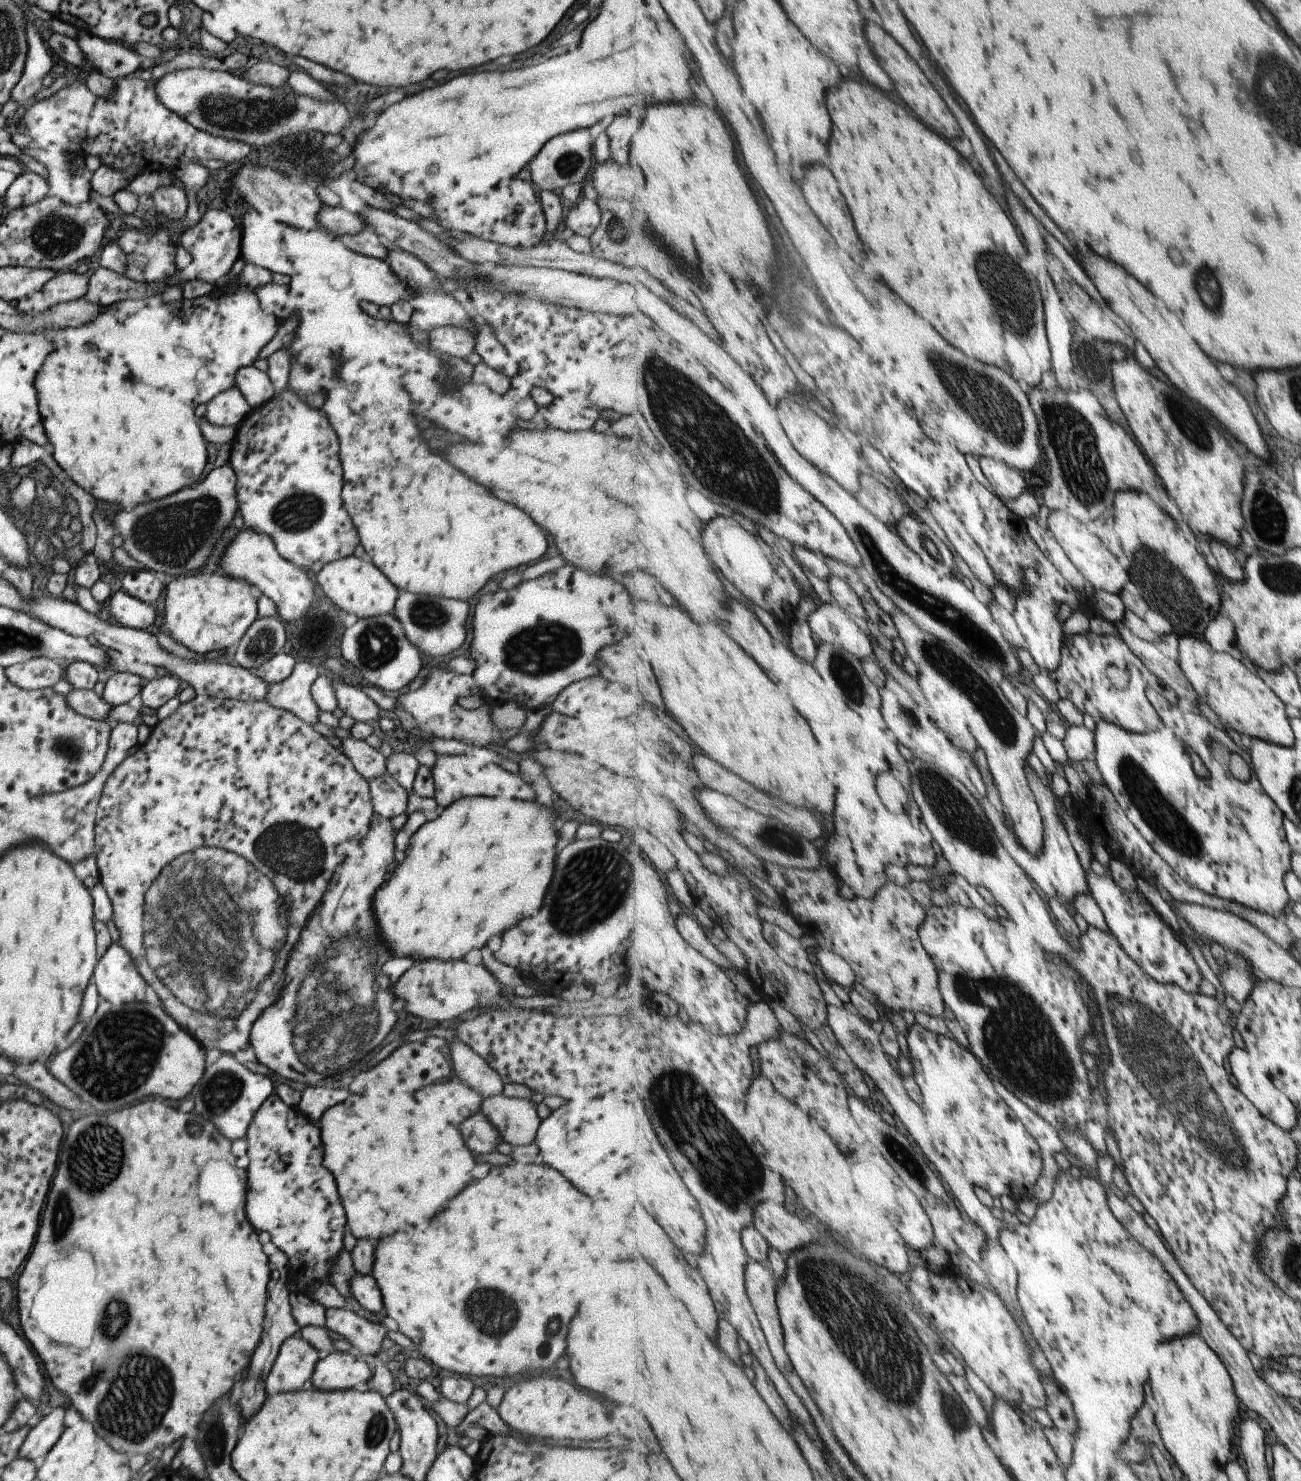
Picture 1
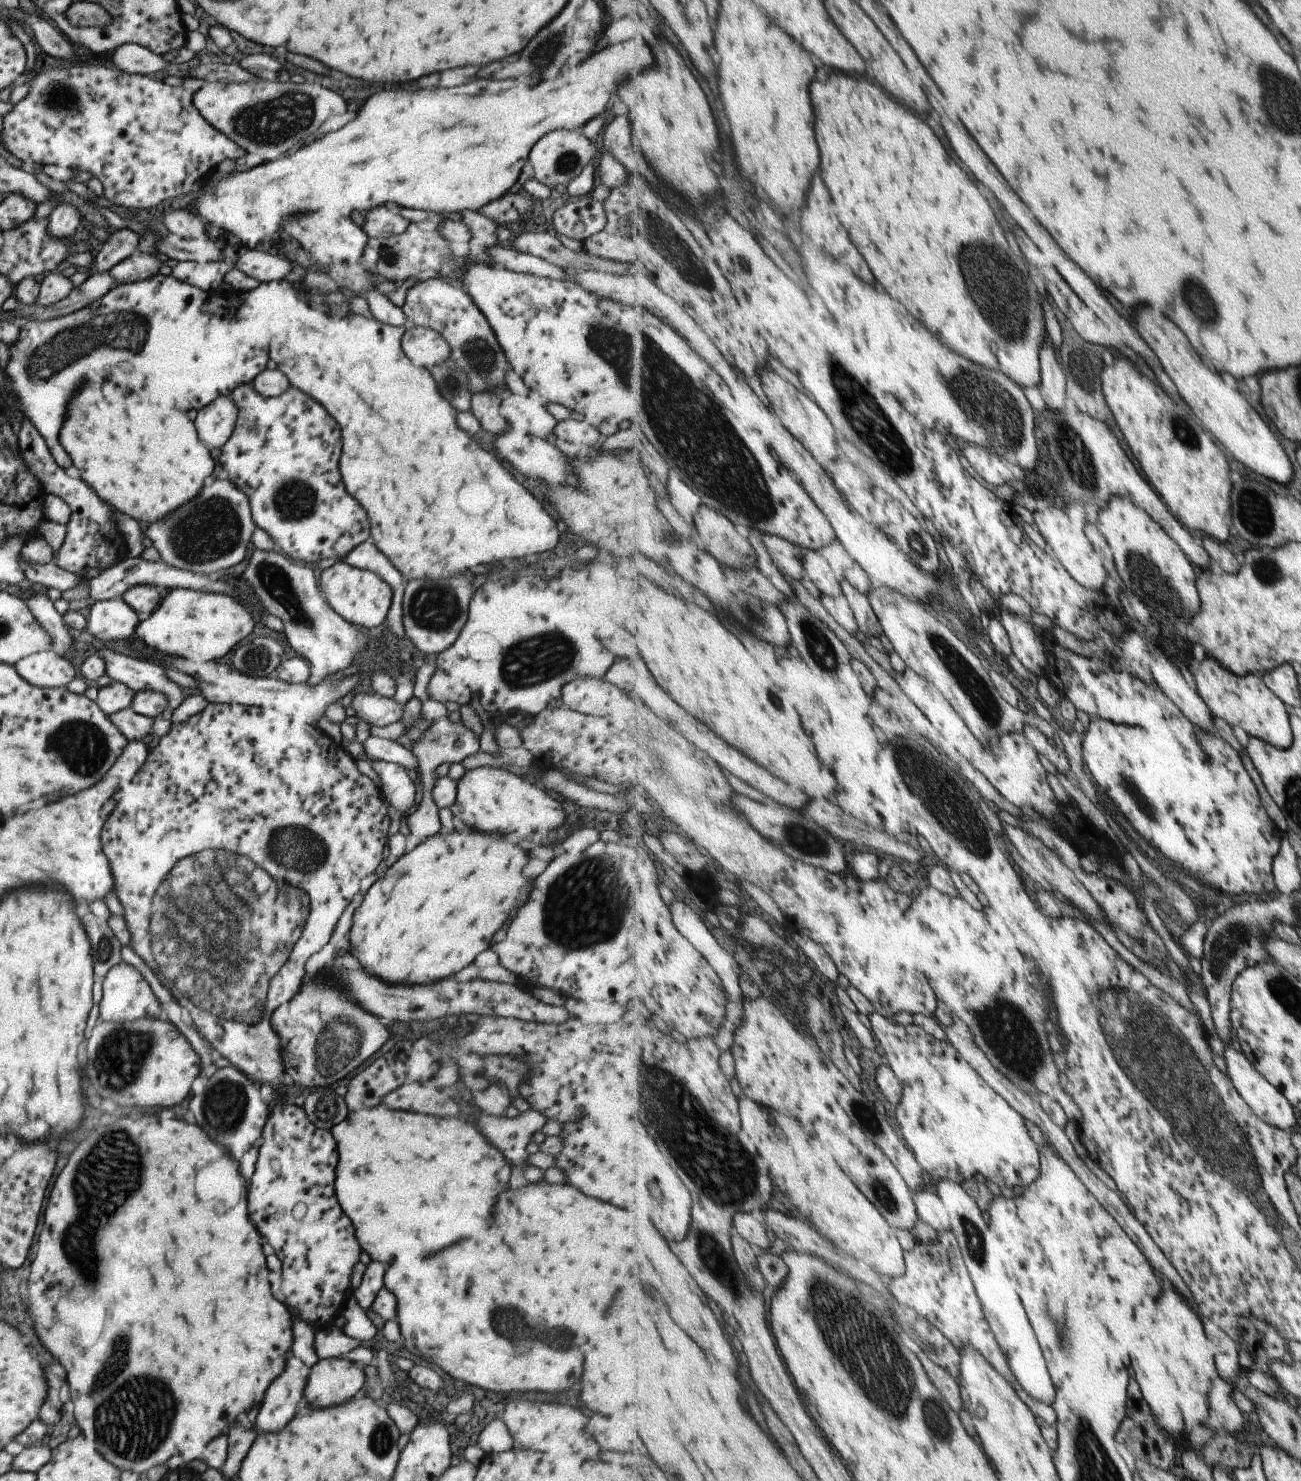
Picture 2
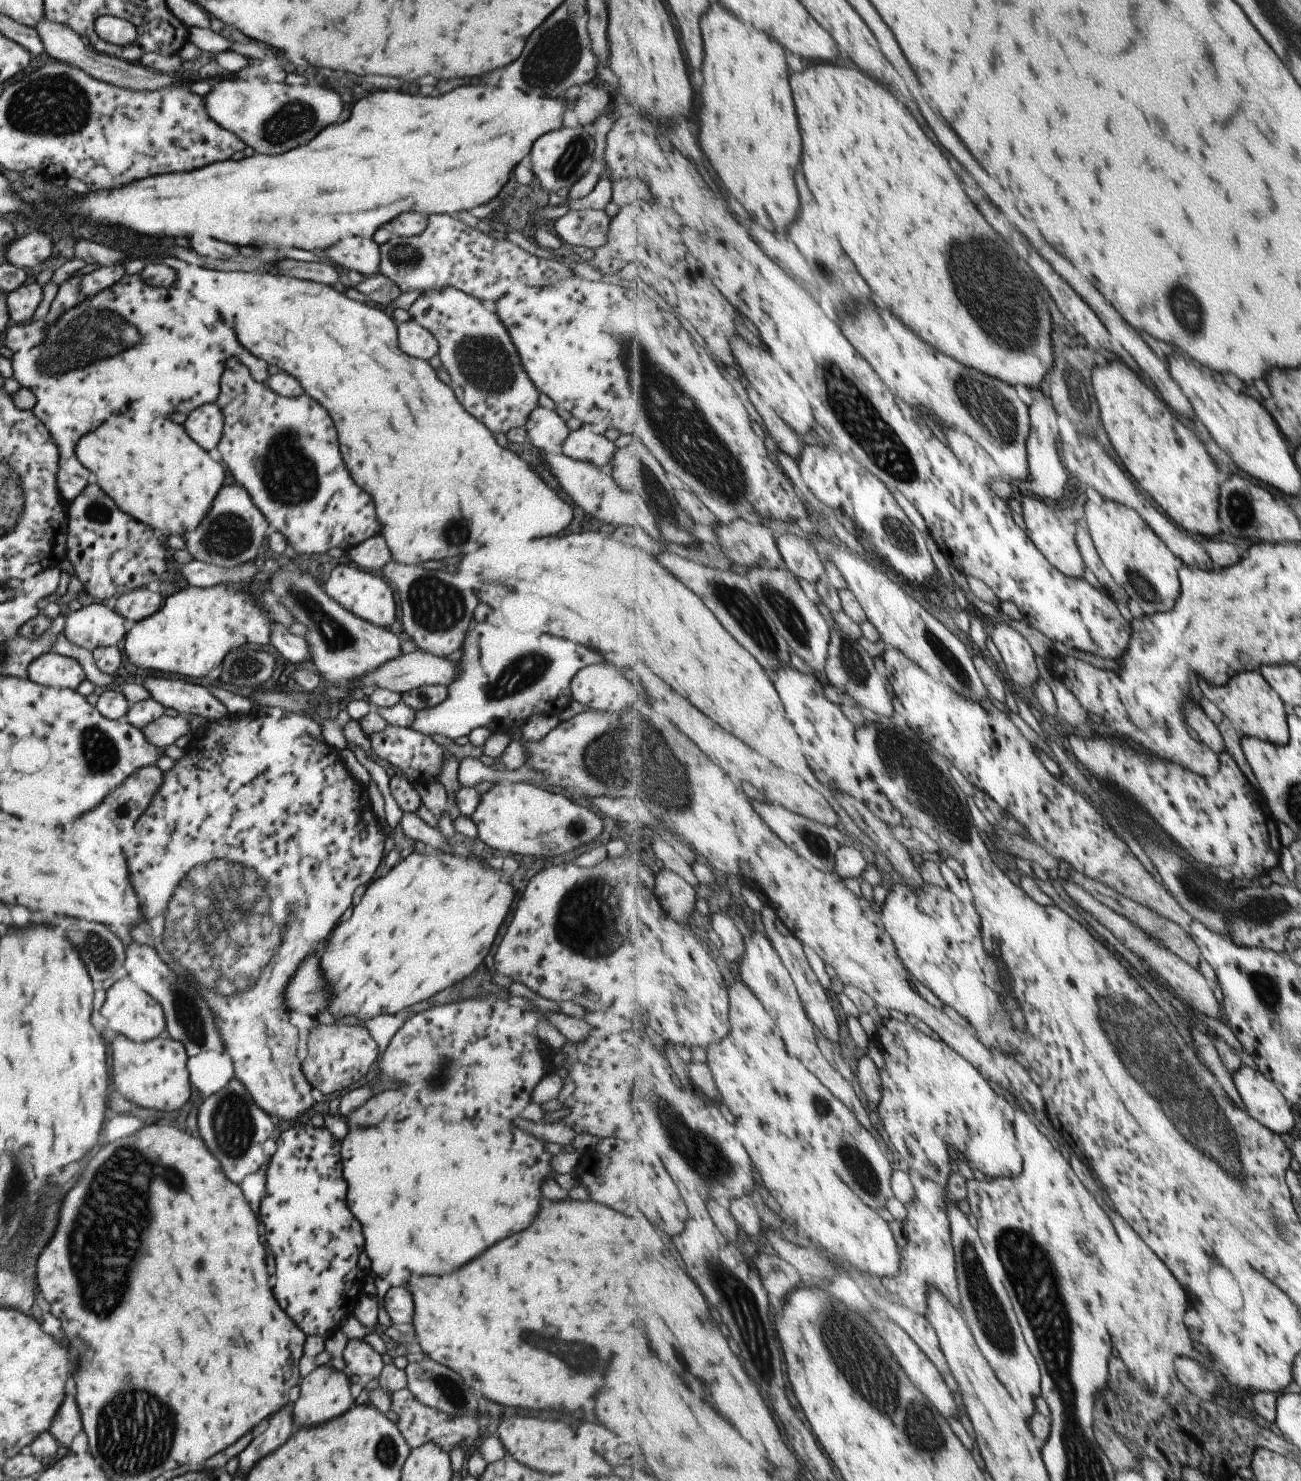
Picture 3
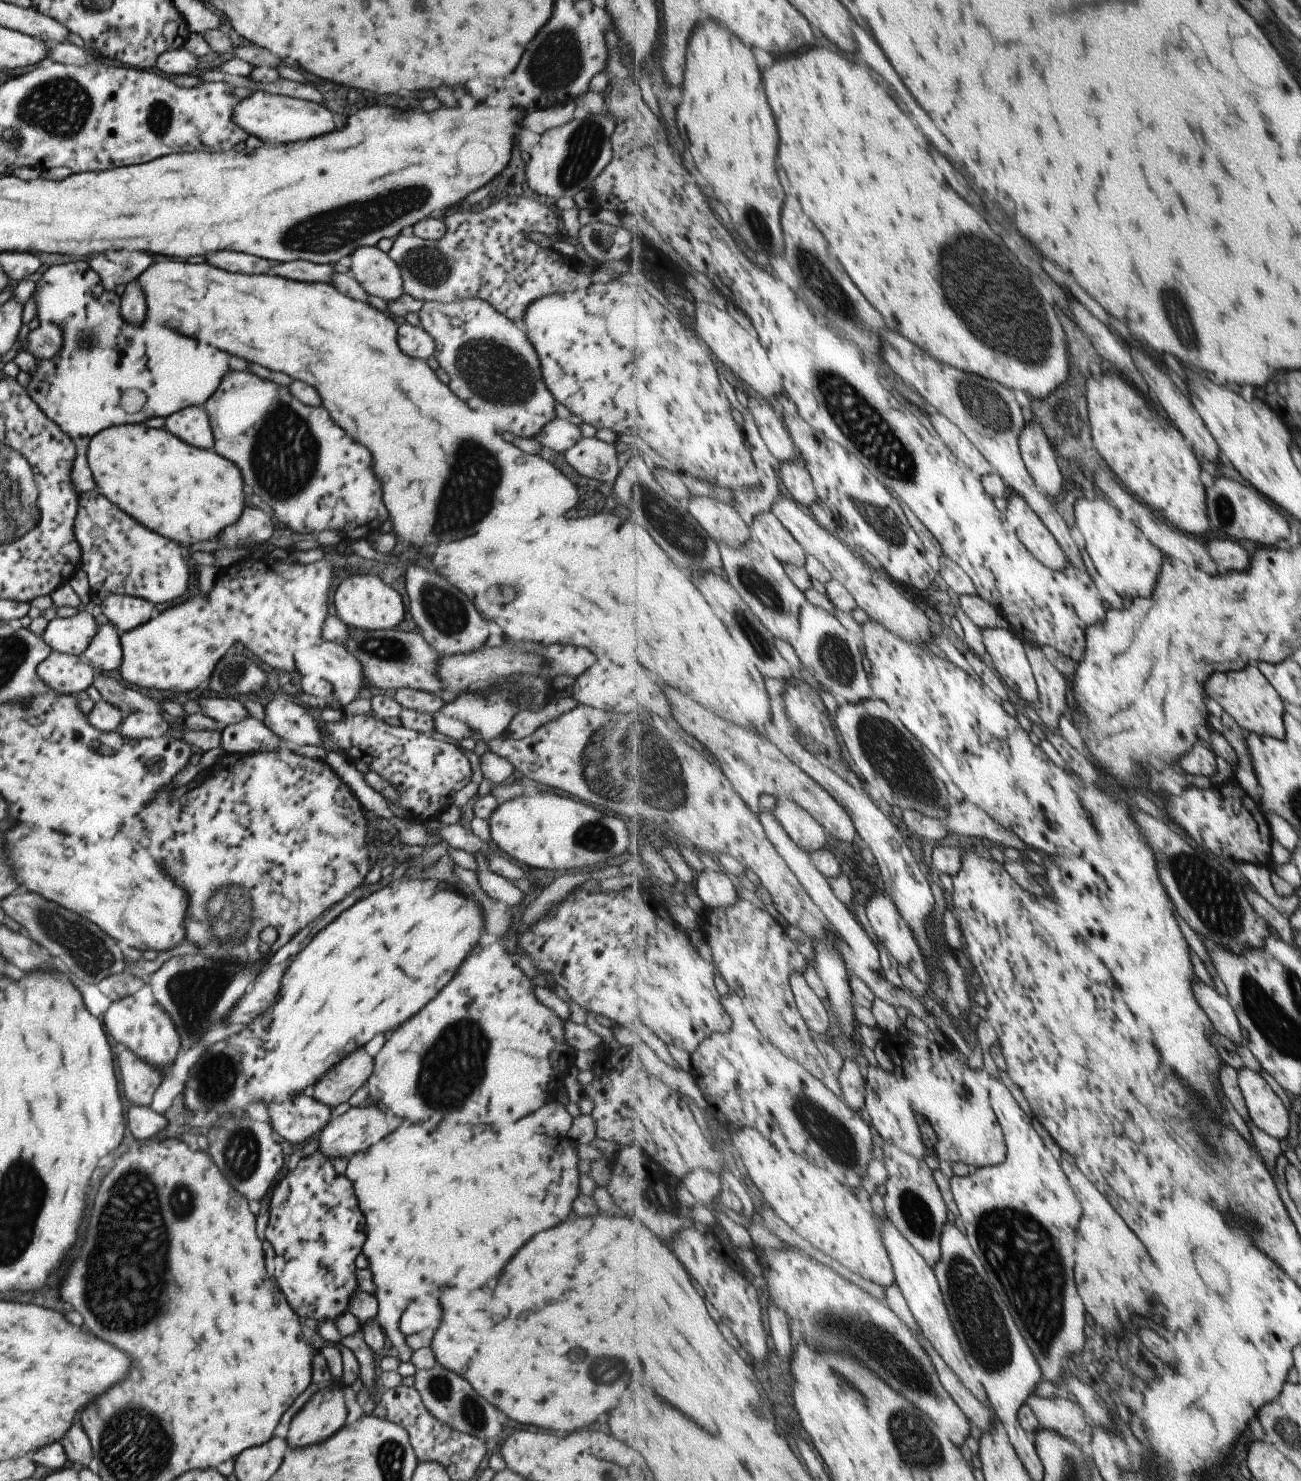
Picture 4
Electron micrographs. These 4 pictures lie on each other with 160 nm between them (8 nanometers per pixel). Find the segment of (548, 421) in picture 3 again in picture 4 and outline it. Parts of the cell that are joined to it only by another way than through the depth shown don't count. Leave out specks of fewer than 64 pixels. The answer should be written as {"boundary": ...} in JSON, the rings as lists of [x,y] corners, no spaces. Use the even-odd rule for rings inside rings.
{"boundary":[[[553,417],[542,429],[533,436],[540,444],[553,452],[563,453],[581,438],[579,428],[567,422],[567,419]]]}

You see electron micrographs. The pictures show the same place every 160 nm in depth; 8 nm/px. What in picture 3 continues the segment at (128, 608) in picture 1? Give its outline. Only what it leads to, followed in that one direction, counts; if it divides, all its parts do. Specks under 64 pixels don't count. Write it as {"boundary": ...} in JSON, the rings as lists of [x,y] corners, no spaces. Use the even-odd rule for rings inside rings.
{"boundary":[[[88,604],[85,608],[79,607],[79,610],[65,614],[61,634],[71,644],[92,652],[98,647],[117,646],[123,636],[126,636],[125,620],[117,612],[113,612],[113,609],[107,608],[105,604]]]}

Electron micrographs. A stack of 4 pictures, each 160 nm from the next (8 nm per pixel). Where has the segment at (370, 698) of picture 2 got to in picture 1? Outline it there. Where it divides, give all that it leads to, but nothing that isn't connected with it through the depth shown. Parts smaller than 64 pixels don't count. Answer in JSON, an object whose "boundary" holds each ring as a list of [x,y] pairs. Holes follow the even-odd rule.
{"boundary":[[[335,680],[332,684],[333,694],[337,703],[336,708],[343,715],[351,716],[353,720],[366,724],[375,724],[377,721],[378,707],[356,686],[339,683]]]}

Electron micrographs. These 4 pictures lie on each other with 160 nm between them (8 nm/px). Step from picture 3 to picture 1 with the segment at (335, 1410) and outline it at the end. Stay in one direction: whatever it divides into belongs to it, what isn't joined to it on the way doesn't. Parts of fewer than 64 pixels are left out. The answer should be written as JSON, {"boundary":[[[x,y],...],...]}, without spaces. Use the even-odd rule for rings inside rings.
{"boundary":[[[331,1351],[319,1357],[312,1369],[309,1382],[315,1390],[352,1389],[359,1382],[367,1382],[372,1371],[347,1352]]]}

